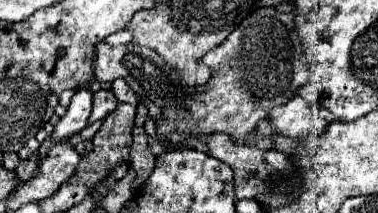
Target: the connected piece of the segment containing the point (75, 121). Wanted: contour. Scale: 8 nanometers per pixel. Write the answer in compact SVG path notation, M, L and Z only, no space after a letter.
M86 88L76 90L76 94L72 96L72 102L66 110L66 114L60 118L60 122L54 126L52 136L48 136L38 150L38 166L46 160L48 152L52 146L56 146L58 142L62 142L66 136L78 134L80 130L86 128L88 118L90 118L90 110L92 110L92 92Z

